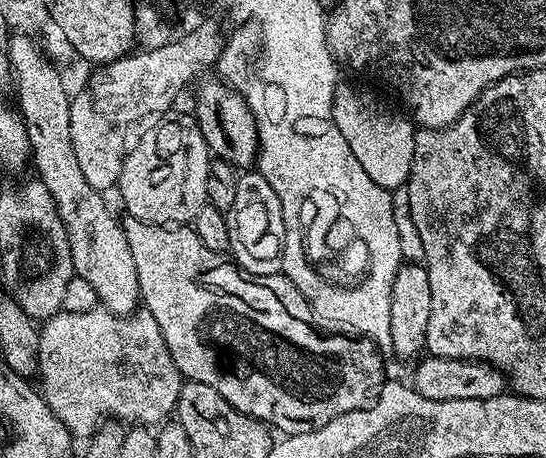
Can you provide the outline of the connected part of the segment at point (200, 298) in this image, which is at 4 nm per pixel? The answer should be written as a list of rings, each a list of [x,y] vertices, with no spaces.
[[[126,218],[123,223],[125,240],[131,245],[131,257],[135,257],[135,273],[139,277],[139,289],[141,290],[140,302],[144,310],[159,321],[159,329],[163,333],[163,341],[175,361],[175,365],[181,371],[186,380],[194,379],[203,385],[211,385],[215,393],[219,393],[236,411],[241,411],[253,419],[259,419],[270,428],[276,429],[282,436],[298,435],[299,433],[311,433],[327,421],[335,421],[343,413],[351,413],[355,409],[366,406],[374,398],[375,392],[381,384],[386,382],[385,363],[381,360],[382,348],[371,340],[358,337],[353,333],[333,333],[337,335],[324,335],[317,326],[318,320],[309,307],[309,302],[299,293],[297,286],[283,273],[275,275],[248,275],[230,261],[222,252],[207,249],[203,241],[199,241],[197,234],[185,225],[162,225],[160,223],[144,223],[142,219]]]

